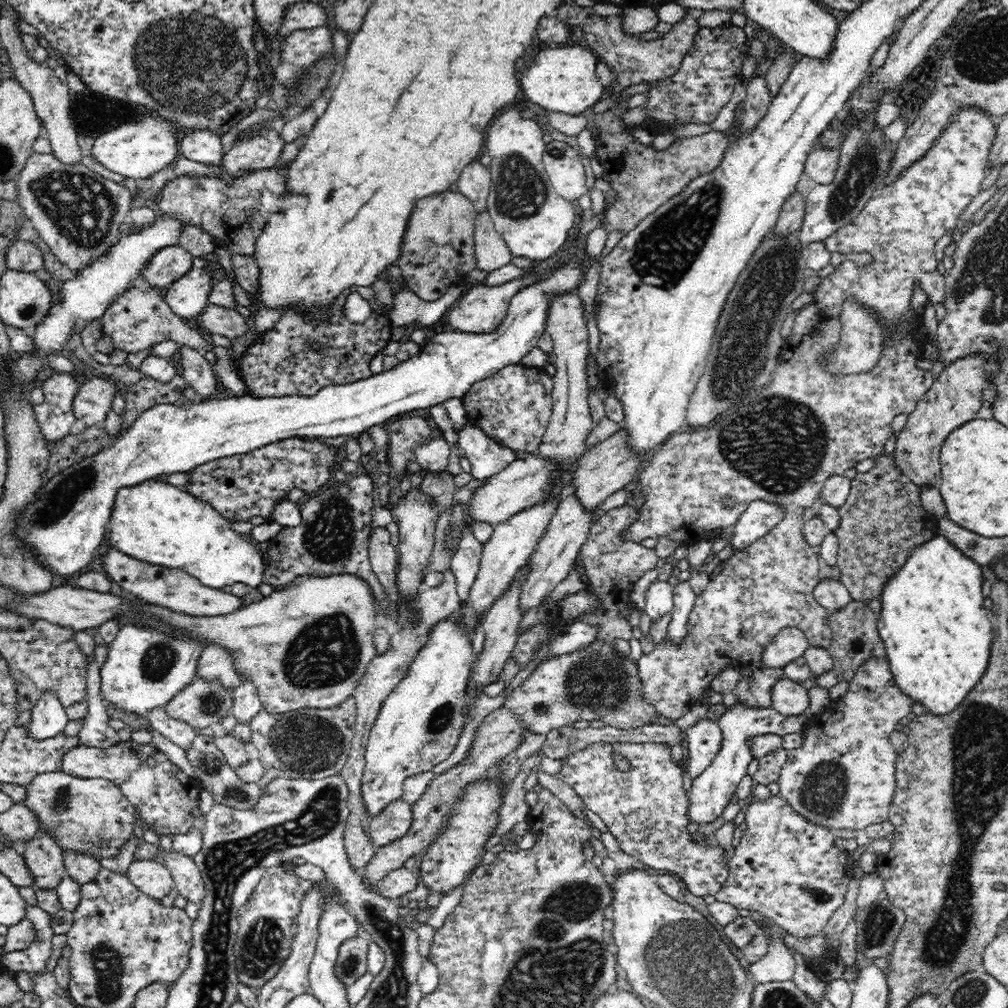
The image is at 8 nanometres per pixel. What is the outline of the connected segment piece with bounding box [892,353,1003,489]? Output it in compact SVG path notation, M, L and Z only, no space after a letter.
M976 353L975 356L959 358L951 365L945 366L944 370L938 374L932 388L927 390L916 408L908 415L907 422L897 436L895 451L892 454L895 465L908 478L911 478L912 482L920 487L934 487L937 489L941 487L940 448L952 430L956 430L956 427L975 419L976 412L980 410L984 401L982 392L984 392L984 389L994 387L994 380L1001 372L1002 364L1002 357L996 353L991 357L984 357L984 353Z

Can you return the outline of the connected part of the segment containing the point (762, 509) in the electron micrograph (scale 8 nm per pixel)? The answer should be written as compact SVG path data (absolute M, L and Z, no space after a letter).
M763 500L752 501L738 523L730 527L733 531L730 544L736 550L746 548L772 530L772 527L778 525L784 516L785 511L782 505Z

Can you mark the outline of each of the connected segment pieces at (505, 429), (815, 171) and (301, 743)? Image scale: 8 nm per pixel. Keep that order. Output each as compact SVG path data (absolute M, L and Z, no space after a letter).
M522 363L508 365L473 385L464 393L461 401L467 422L477 426L496 442L525 456L538 450L550 422L553 378L540 367L527 367Z
M818 146L809 152L804 173L816 183L828 184L834 180L839 165L839 156L838 149Z
M348 696L344 702L332 708L299 709L285 714L270 714L265 708L249 723L252 730L251 742L259 751L259 761L264 765L279 770L288 779L316 781L339 774L346 765L351 752L351 743L355 736L357 708L355 698Z

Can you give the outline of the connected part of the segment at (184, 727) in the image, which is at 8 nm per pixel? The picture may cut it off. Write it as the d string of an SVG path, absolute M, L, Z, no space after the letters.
M166 704L152 708L147 715L150 726L160 733L161 738L168 738L176 746L188 751L192 747L196 735L196 730L184 720L174 720L170 714L166 713Z

